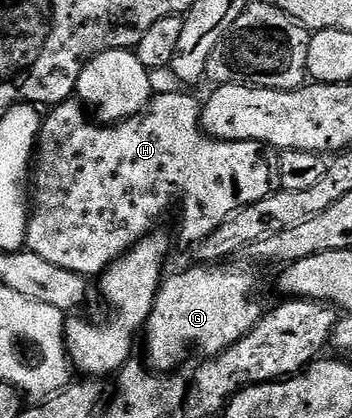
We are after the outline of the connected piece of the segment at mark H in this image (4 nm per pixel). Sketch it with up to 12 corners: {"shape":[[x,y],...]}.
{"shape":[[187,93],[44,114],[28,252],[104,274],[181,200],[195,247],[274,192]]}

